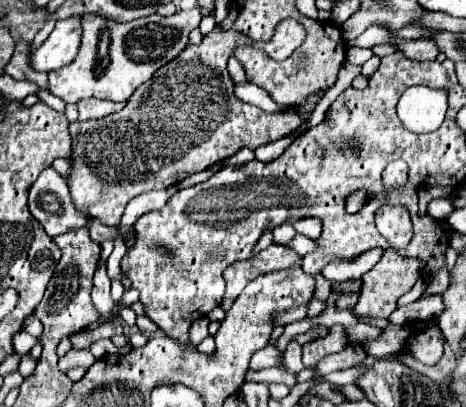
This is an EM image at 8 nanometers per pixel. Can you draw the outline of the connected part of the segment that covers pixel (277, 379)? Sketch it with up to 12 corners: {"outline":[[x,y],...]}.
{"outline":[[278,367],[249,369],[244,381],[283,383],[291,389],[296,374]]}

